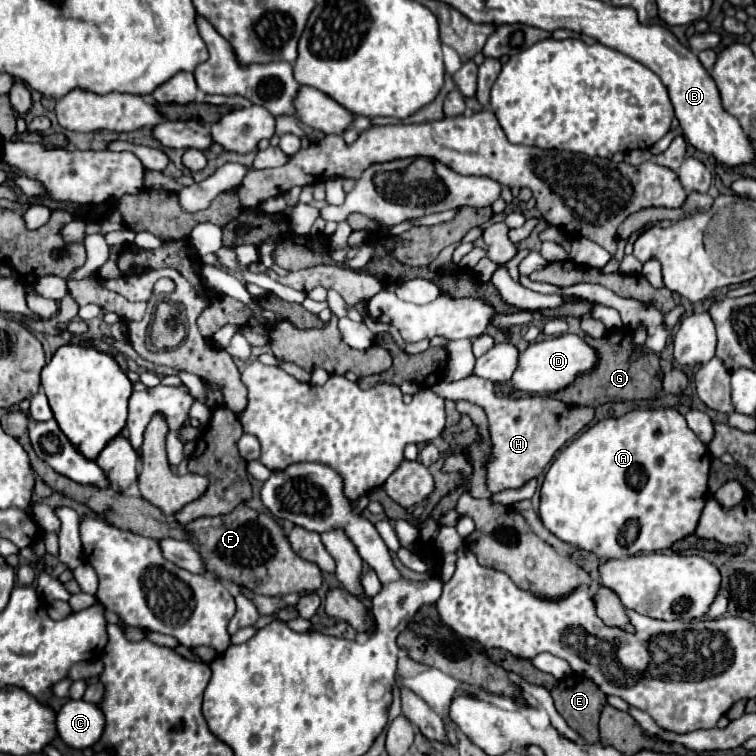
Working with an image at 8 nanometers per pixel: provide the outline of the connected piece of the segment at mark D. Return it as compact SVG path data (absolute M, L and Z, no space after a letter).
M562 334L556 338L546 338L542 342L532 342L522 354L520 354L520 368L514 372L510 386L514 390L522 390L528 394L552 394L558 390L564 390L570 386L580 374L592 372L600 364L598 352L586 344L576 334Z

